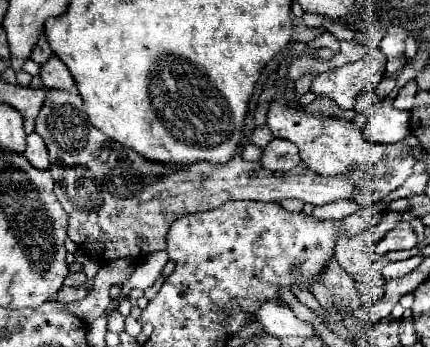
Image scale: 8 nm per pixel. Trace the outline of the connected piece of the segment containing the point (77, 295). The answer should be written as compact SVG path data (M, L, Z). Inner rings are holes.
M64 286L58 294L56 294L56 300L58 302L64 302L64 304L70 304L70 302L78 302L86 296L86 288L68 288Z

